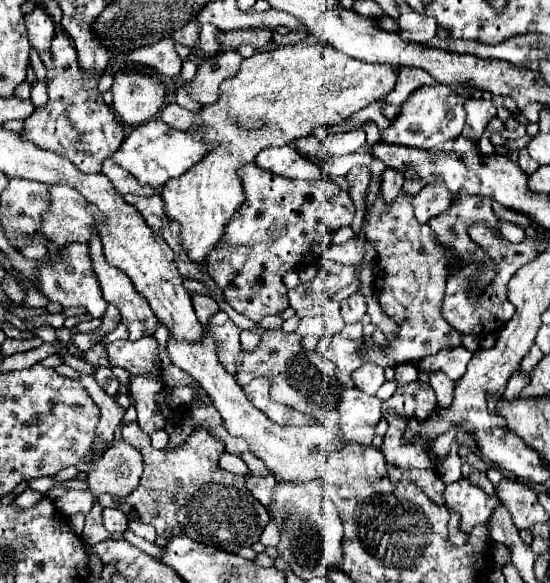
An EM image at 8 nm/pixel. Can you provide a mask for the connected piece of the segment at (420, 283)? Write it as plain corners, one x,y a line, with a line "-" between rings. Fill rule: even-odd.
400,192
400,196
392,202
392,206
386,206
378,198
376,204
368,210
368,220
364,224
364,232
366,232
368,242
378,252
376,266
374,266
374,284
376,284
380,306
386,312
386,316
396,322
398,330
396,330
396,338
392,342
388,342
386,346
362,344
362,348
358,350
358,356
362,358
362,362
370,362
370,364
376,364
382,368
394,368
398,364
406,364
406,362
436,354
438,350
442,350
446,346
460,346
462,336
442,316
442,300
444,300
446,276
448,276
446,274
446,258
442,258
442,250
438,250
438,242
434,242
434,232
430,230
430,226
420,224
414,218
412,198
404,196

